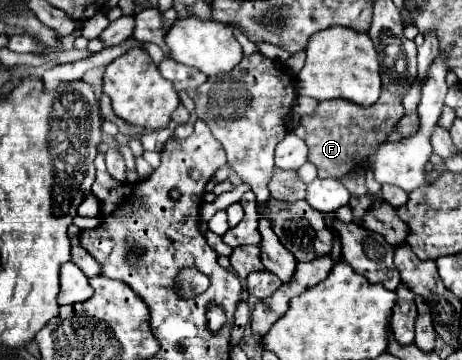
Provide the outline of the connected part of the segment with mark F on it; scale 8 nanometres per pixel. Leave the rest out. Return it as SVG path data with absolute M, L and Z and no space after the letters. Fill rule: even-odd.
M386 87L382 89L380 101L370 107L362 107L344 99L320 101L312 115L302 117L302 125L306 127L306 145L310 149L308 161L318 169L320 179L340 179L350 169L364 165L366 159L376 153L378 145L386 141L386 135L392 131L402 115L404 113L400 99Z

